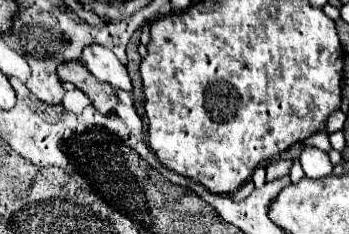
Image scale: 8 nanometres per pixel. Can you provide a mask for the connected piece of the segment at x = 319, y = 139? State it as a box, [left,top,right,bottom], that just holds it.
[304,133,332,152]

